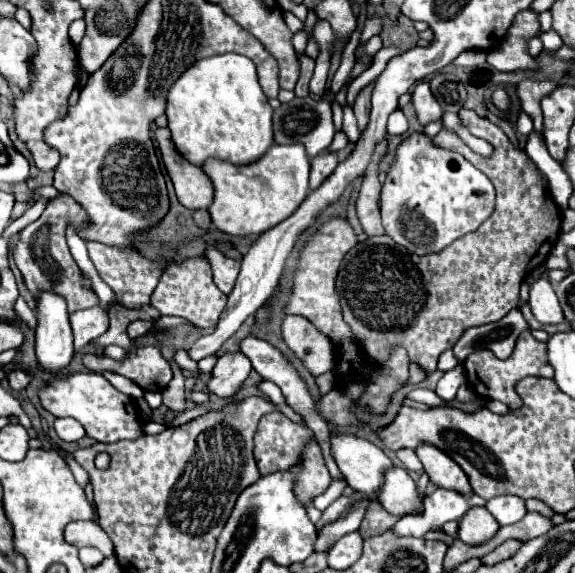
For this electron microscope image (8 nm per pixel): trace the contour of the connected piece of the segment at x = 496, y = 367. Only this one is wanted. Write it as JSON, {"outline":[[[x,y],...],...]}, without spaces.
{"outline":[[[530,329],[520,333],[520,337],[516,341],[516,347],[514,347],[514,353],[508,359],[500,361],[488,349],[480,349],[480,351],[468,355],[468,359],[464,361],[464,369],[466,369],[466,381],[478,397],[482,397],[486,401],[502,401],[512,410],[520,409],[523,405],[521,398],[514,391],[514,387],[520,379],[524,379],[528,375],[554,377],[554,369],[552,369],[552,365],[548,363],[548,357],[546,357],[546,343],[534,339]]]}

